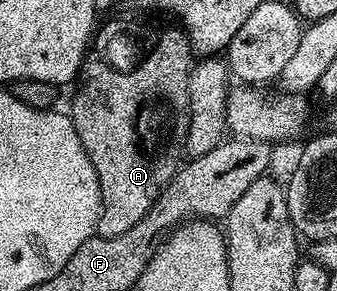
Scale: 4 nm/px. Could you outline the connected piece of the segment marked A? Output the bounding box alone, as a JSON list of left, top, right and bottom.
[70,28,194,238]

